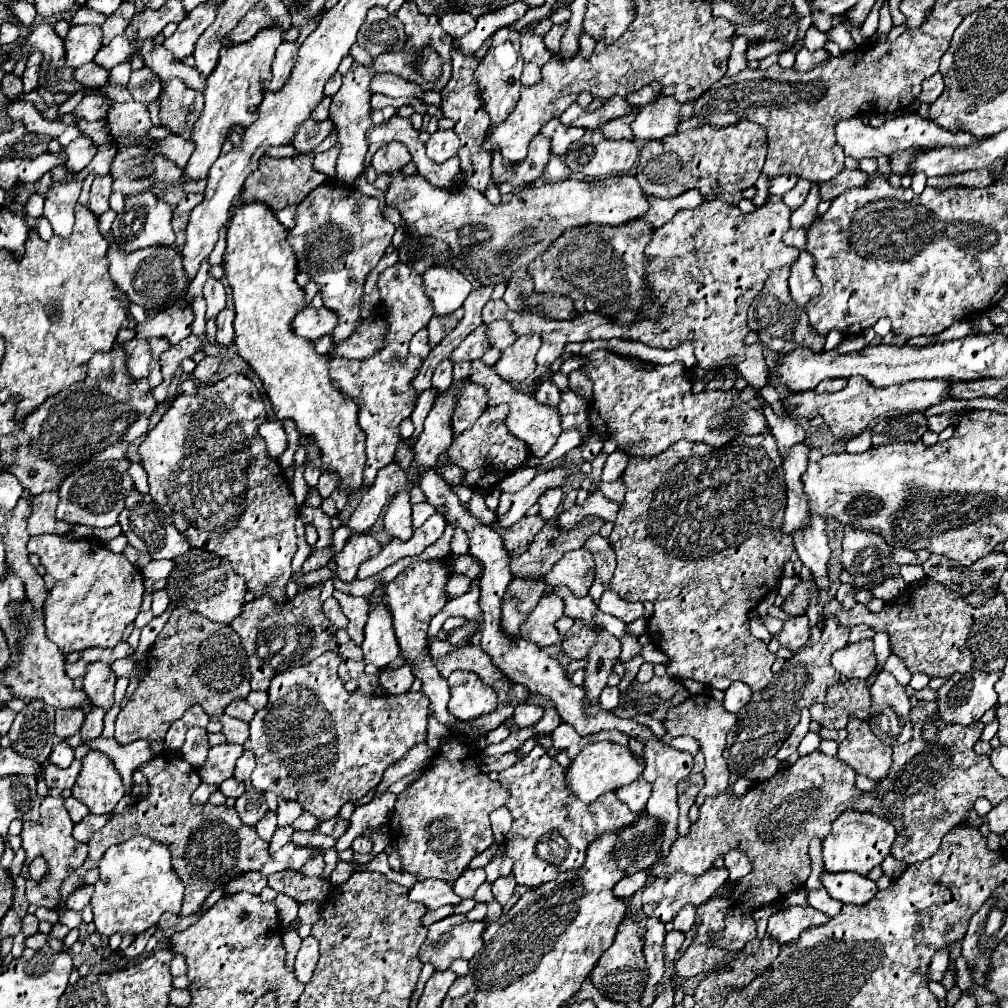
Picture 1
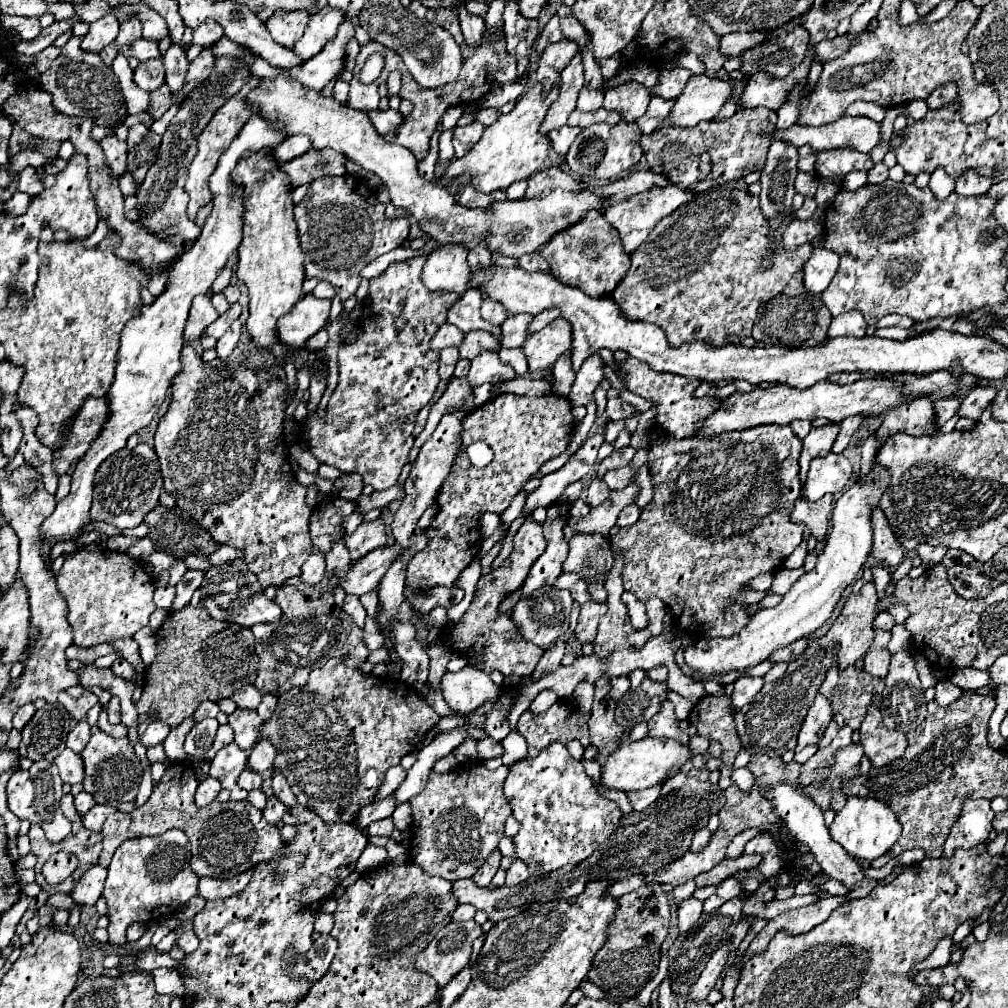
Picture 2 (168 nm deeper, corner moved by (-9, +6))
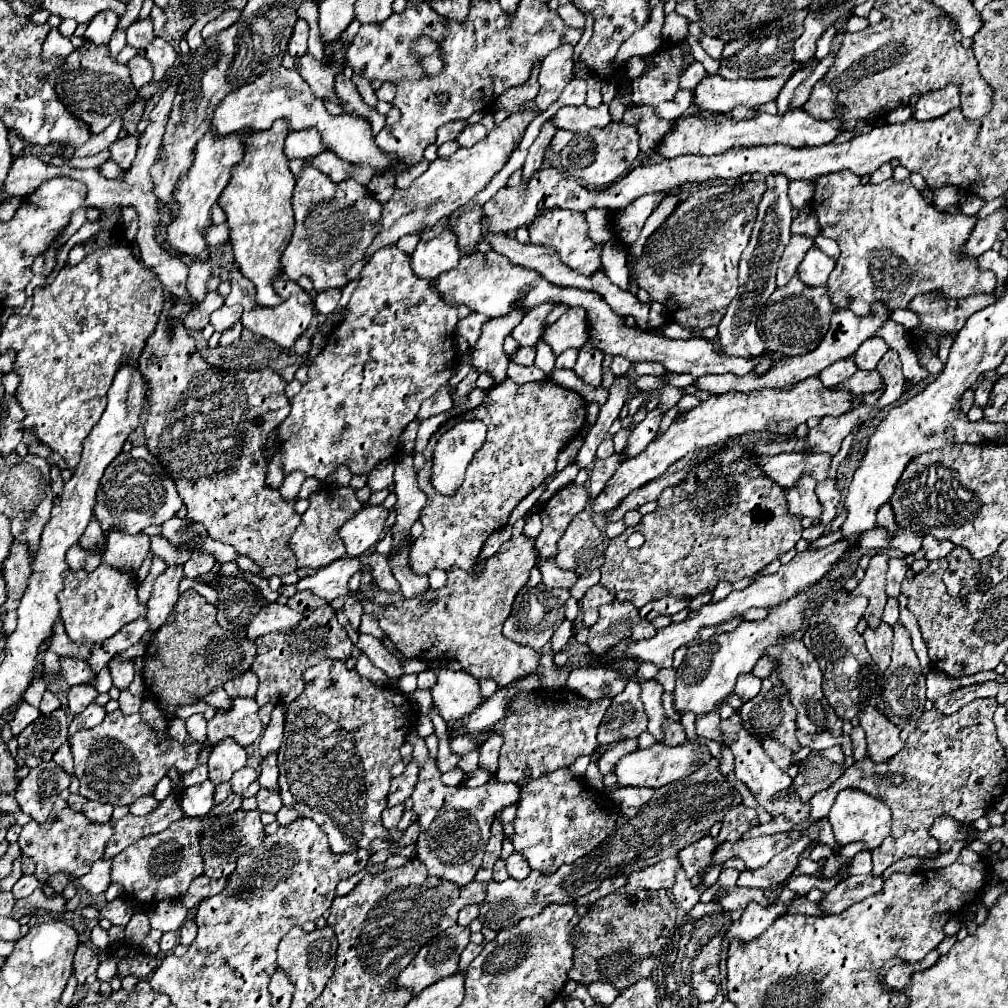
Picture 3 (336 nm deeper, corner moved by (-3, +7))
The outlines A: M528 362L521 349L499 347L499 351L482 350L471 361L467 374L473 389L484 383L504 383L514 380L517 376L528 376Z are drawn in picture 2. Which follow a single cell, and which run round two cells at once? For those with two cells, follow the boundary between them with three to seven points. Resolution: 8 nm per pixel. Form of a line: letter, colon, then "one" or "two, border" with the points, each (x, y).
A: two, border (497, 351), (497, 356), (517, 375)

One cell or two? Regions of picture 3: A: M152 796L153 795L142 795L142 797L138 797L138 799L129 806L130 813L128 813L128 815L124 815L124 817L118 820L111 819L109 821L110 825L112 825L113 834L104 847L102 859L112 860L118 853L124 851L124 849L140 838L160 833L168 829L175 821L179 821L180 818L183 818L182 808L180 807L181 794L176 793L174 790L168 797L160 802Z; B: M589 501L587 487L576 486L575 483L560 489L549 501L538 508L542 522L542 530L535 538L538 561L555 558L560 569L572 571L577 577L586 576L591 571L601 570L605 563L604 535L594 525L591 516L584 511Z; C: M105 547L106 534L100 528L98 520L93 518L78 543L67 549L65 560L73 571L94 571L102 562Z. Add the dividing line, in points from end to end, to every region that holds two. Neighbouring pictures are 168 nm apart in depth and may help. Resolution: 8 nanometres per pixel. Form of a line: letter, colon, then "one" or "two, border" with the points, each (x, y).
A: two, border (159, 803), (145, 814), (137, 815), (132, 812), (130, 813)
B: two, border (583, 510), (580, 510), (569, 521), (565, 530), (558, 538), (555, 557)
C: two, border (76, 544), (87, 550), (94, 551), (98, 549), (103, 551)

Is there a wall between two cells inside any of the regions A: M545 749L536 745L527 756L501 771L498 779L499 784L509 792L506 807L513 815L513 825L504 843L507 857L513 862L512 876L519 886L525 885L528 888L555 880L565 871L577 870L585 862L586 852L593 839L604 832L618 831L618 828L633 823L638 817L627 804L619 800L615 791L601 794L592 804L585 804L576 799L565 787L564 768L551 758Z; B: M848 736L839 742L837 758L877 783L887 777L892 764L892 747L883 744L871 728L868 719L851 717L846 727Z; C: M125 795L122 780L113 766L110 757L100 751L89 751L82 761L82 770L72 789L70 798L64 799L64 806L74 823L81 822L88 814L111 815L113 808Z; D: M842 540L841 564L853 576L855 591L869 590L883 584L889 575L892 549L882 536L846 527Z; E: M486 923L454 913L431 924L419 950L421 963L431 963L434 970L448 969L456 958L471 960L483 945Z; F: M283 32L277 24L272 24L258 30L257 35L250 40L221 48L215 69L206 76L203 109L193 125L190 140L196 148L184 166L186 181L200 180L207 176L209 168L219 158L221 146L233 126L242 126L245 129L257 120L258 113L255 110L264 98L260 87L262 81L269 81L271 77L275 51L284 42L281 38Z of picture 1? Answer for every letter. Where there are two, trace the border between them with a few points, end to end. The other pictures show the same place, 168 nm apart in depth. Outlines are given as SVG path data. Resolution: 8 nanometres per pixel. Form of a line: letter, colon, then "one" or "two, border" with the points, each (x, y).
A: one
B: one
C: two, border (72, 795), (82, 803), (90, 812)
D: one
E: one
F: one

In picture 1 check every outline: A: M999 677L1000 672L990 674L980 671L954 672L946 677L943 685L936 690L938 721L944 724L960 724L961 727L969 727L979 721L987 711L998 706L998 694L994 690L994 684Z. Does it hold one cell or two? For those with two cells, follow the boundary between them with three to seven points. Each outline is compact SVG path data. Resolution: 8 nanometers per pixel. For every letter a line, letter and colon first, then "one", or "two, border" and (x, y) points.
A: one

